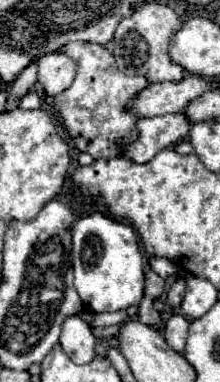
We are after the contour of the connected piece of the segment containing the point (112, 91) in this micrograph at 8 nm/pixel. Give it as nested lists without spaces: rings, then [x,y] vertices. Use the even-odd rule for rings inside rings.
[[[69,43],[61,47],[61,53],[67,53],[77,63],[73,85],[55,97],[55,109],[59,111],[65,129],[73,137],[77,149],[89,153],[93,159],[111,159],[121,155],[123,145],[137,137],[137,119],[133,119],[133,115],[125,115],[125,103],[129,103],[141,87],[147,87],[147,79],[127,77],[121,73],[111,51],[97,43]]]

